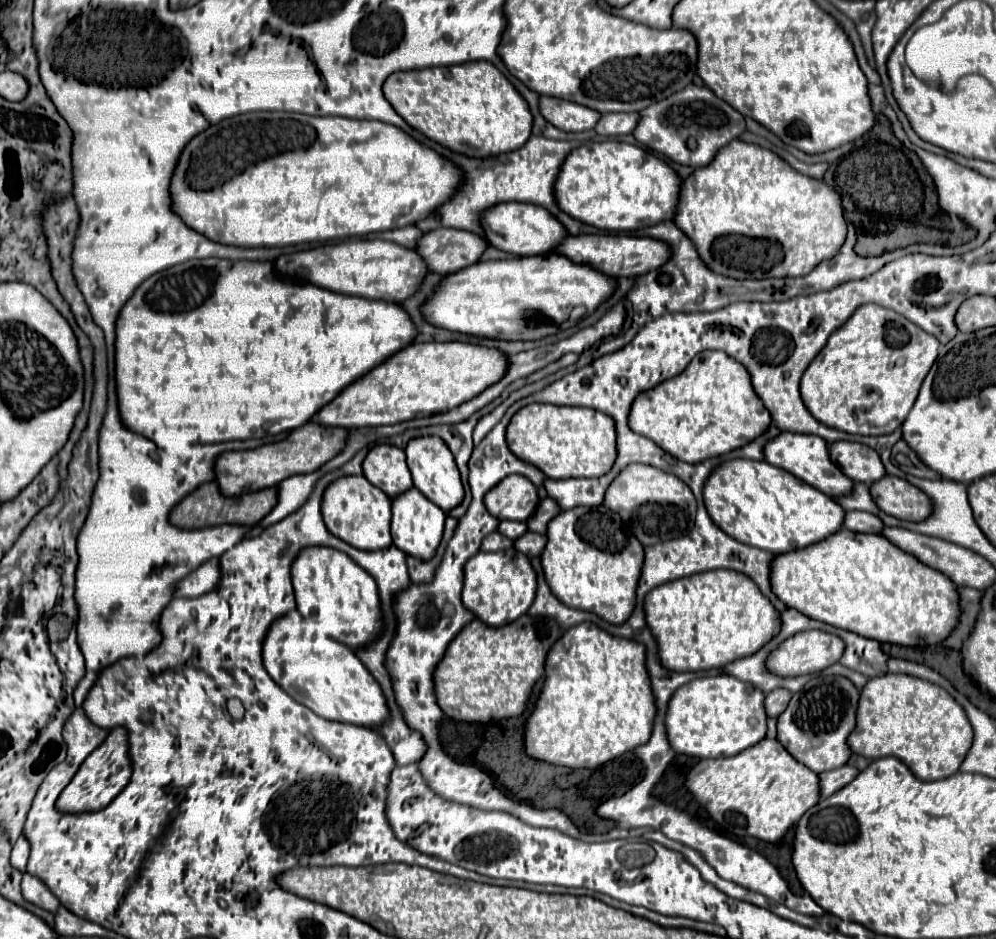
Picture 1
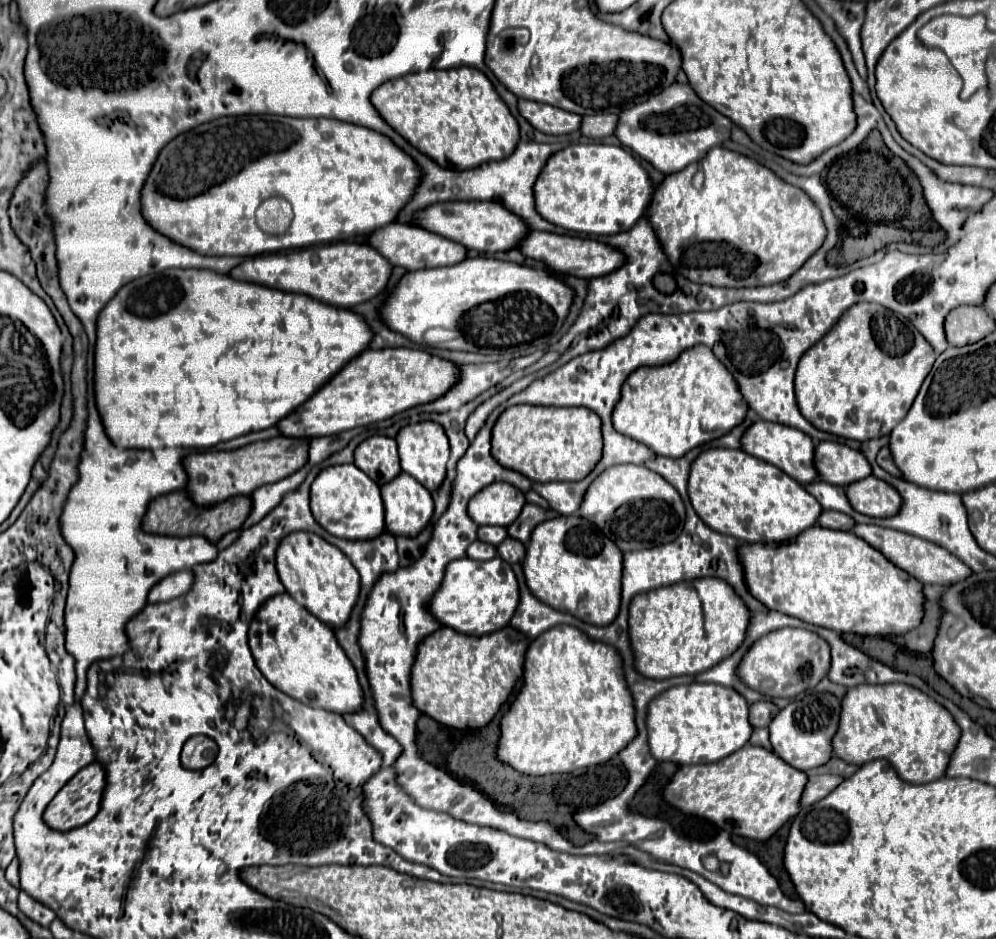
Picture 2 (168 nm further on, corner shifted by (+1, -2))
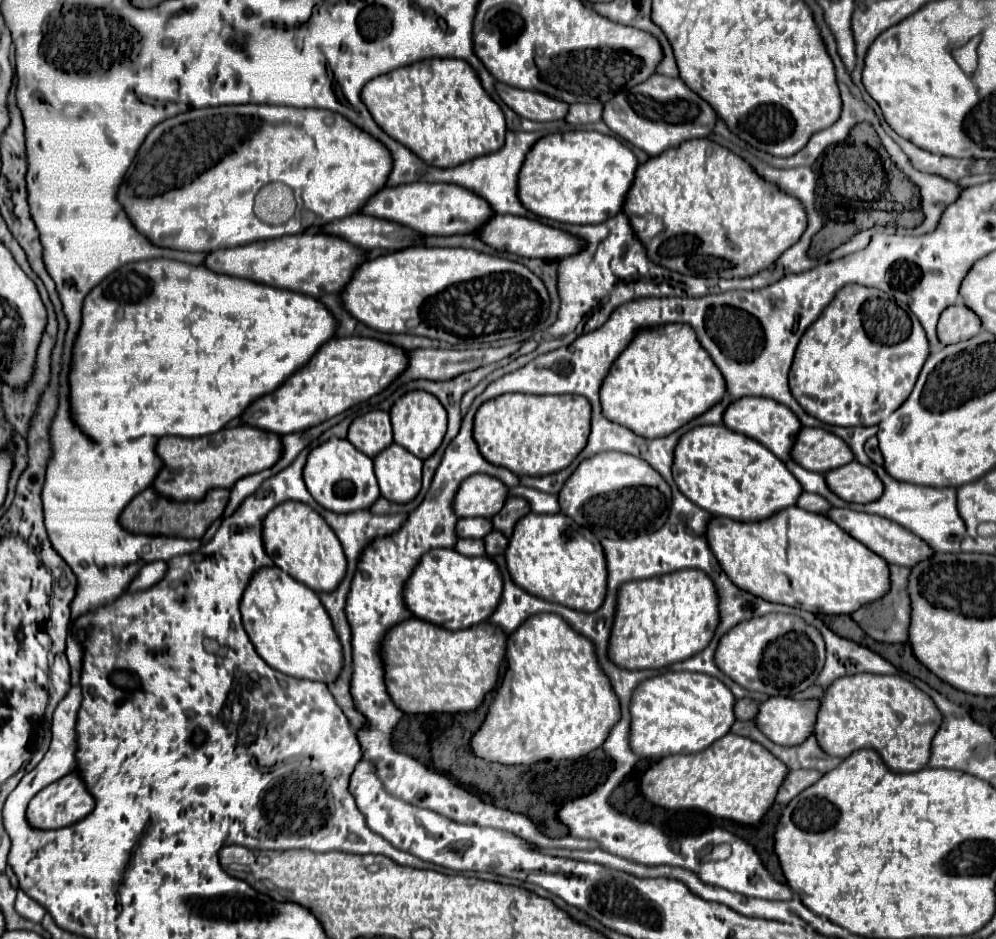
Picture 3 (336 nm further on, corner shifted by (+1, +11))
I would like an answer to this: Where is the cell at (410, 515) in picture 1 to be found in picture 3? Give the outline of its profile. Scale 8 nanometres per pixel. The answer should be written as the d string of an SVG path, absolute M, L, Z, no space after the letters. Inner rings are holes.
M398 444L388 446L374 458L374 472L382 496L396 504L414 500L422 488L422 460Z

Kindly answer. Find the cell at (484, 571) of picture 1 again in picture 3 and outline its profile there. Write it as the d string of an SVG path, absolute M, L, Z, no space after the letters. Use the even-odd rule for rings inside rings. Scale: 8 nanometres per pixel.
M436 548L424 554L406 582L404 602L420 620L448 630L462 630L486 622L502 598L502 572L490 556L464 556L454 548Z

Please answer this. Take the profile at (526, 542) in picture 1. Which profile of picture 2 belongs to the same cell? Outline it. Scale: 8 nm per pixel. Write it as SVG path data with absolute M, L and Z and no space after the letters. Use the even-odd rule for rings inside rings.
M506 537L496 549L498 549L498 557L502 561L508 561L510 565L512 563L520 563L524 559L524 555L526 555L524 545L520 541L514 541L512 537Z

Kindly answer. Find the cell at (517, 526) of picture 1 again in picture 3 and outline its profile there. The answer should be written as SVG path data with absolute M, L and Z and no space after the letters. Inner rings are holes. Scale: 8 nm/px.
M460 518L456 532L460 538L484 538L492 530L488 518Z

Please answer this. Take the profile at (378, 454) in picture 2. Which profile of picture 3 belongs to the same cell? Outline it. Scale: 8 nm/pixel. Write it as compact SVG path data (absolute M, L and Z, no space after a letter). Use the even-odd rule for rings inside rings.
M380 410L358 416L350 424L348 440L366 456L370 456L370 458L378 456L382 450L386 450L386 446L390 446L394 442L390 416Z

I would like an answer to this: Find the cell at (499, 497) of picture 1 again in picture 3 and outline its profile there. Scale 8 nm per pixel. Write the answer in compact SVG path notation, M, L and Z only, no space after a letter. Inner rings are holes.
M474 474L460 484L454 496L454 510L460 518L494 518L502 510L502 504L506 504L506 500L508 486L504 482L488 474Z

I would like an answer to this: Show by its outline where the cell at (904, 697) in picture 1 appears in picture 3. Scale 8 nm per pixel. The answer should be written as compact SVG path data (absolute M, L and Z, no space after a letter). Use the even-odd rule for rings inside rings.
M854 674L828 686L816 720L816 740L824 752L848 758L860 748L876 750L892 772L916 772L928 766L932 736L942 724L934 700L902 676Z

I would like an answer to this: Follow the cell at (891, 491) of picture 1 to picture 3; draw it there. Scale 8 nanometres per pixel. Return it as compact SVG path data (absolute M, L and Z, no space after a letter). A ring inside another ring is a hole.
M850 462L826 474L830 490L846 502L874 502L882 496L882 480L878 480L872 468L866 468L860 462Z

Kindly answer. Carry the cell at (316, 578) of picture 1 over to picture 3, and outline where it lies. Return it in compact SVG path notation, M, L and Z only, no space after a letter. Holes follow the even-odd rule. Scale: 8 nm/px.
M284 502L276 506L264 518L262 538L264 548L268 556L274 560L274 564L282 568L286 574L290 574L294 580L306 584L316 594L334 592L346 576L348 562L346 554L342 552L342 544L338 544L338 538L334 536L332 528L322 520L322 516L318 516L306 504Z

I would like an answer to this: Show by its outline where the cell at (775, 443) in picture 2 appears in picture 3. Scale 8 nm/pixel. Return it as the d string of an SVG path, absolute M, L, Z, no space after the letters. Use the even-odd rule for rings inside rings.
M740 398L740 400L732 402L728 406L728 410L724 412L724 426L734 432L746 434L748 438L758 440L770 452L774 452L778 458L782 458L782 462L788 462L792 458L794 440L796 440L798 432L802 430L802 424L794 416L794 412L790 408L786 408L784 404L778 404L776 400L770 400L770 398Z

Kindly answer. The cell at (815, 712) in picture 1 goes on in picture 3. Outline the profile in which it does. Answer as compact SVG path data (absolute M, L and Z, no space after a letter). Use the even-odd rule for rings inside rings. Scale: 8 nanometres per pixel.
M774 696L760 704L756 726L776 744L800 746L814 732L820 700L792 700Z

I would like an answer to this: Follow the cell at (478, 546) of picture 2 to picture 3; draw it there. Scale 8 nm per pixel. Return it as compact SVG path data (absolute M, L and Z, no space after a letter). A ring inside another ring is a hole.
M460 538L458 542L456 542L456 546L454 548L458 548L462 554L466 554L466 556L482 556L482 554L486 554L486 548L484 548L484 540L480 540L480 538Z

